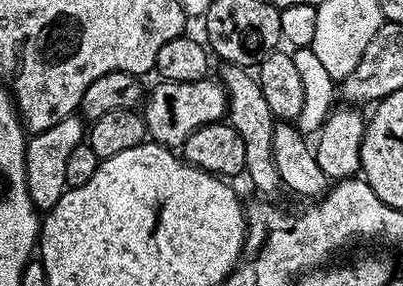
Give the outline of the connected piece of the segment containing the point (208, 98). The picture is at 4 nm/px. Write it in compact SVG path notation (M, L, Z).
M214 79L176 83L159 80L154 90L149 90L144 101L144 129L150 132L149 140L167 147L182 147L193 132L202 125L221 122L228 113L226 89Z

